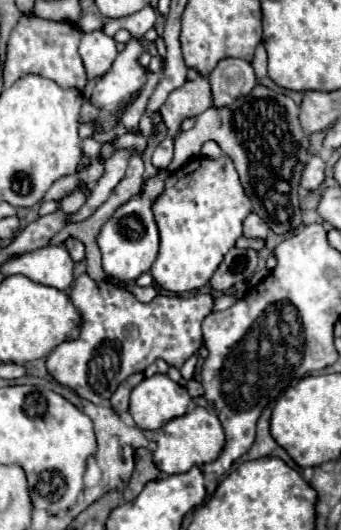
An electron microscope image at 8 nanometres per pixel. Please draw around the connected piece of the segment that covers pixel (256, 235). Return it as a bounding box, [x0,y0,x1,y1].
[243,213,269,239]

